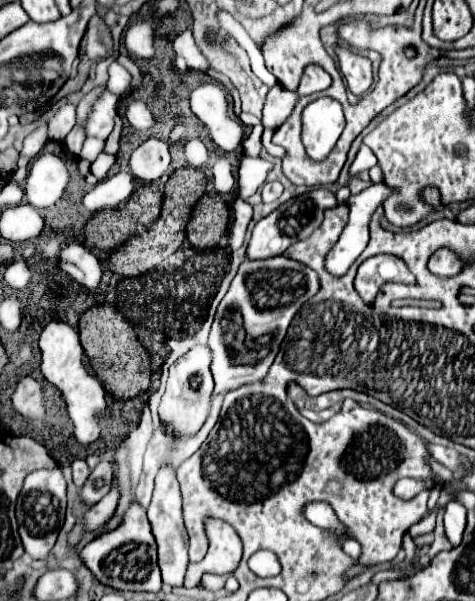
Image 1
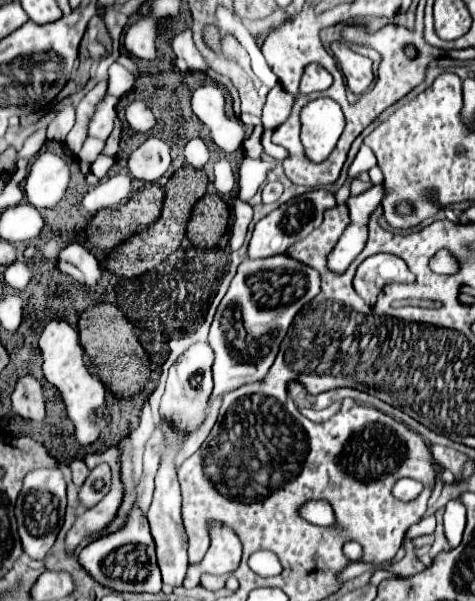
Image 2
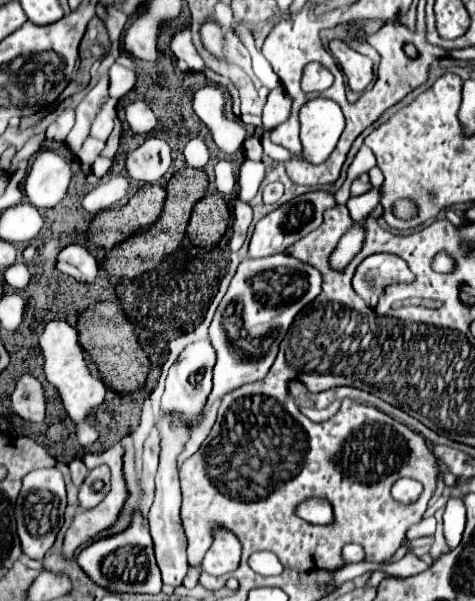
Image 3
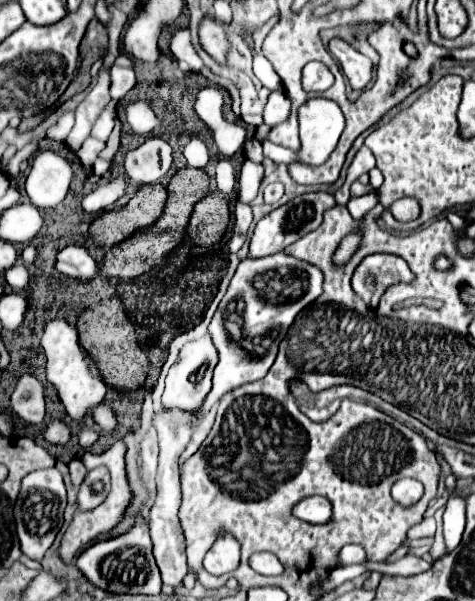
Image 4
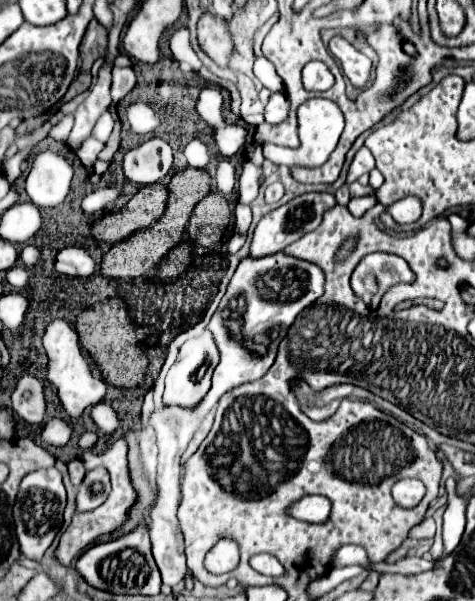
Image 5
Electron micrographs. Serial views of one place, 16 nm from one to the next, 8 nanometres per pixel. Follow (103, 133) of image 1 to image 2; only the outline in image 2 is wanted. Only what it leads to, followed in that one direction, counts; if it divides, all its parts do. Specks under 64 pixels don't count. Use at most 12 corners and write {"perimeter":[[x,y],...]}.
{"perimeter":[[106,92],[88,122],[90,136],[106,140],[118,98]]}

